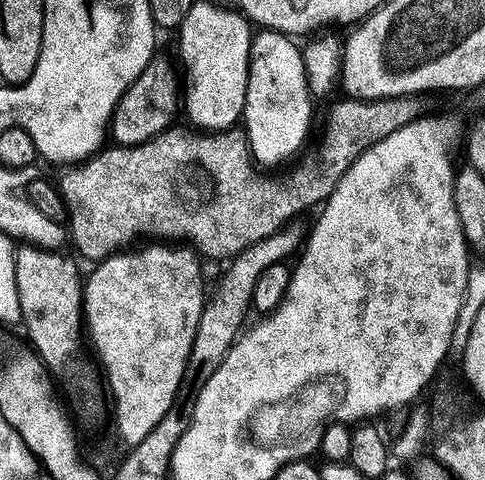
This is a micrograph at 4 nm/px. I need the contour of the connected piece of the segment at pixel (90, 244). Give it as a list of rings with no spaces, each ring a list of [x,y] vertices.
[[[416,97],[411,98],[388,98],[386,102],[358,102],[354,100],[344,100],[338,104],[334,110],[330,120],[329,128],[325,132],[325,147],[321,152],[321,166],[317,162],[313,162],[310,166],[301,166],[289,178],[289,186],[285,182],[279,182],[273,178],[268,178],[268,173],[262,172],[257,163],[253,160],[253,154],[249,150],[249,139],[241,128],[226,130],[224,133],[198,132],[193,128],[187,130],[177,130],[178,128],[170,128],[165,133],[160,134],[155,140],[151,140],[142,146],[123,146],[120,148],[105,148],[96,156],[74,165],[72,168],[66,169],[65,174],[61,178],[61,194],[65,197],[65,206],[69,209],[69,222],[67,221],[68,233],[71,235],[71,242],[77,245],[77,250],[85,258],[90,258],[93,264],[100,264],[106,258],[113,257],[118,252],[125,252],[134,244],[140,243],[142,240],[164,240],[169,244],[188,244],[198,255],[209,258],[225,258],[224,260],[232,260],[237,255],[242,254],[244,250],[249,250],[255,244],[259,244],[263,240],[267,240],[271,236],[275,236],[282,226],[286,225],[290,220],[296,219],[297,214],[301,214],[304,210],[309,210],[312,206],[320,207],[333,194],[333,190],[341,182],[342,176],[352,168],[355,160],[359,160],[359,156],[363,156],[371,148],[375,148],[375,144],[379,144],[383,140],[387,140],[387,136],[395,136],[395,132],[399,132],[399,128],[407,128],[412,122],[417,121],[422,117],[423,110]]]

